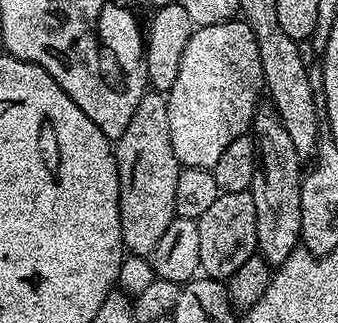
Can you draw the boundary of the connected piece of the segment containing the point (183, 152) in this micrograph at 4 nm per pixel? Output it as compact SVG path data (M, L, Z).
M233 20L193 29L190 44L186 44L186 52L182 52L178 80L174 80L172 89L166 94L170 112L170 144L174 144L174 156L181 167L211 170L214 164L218 164L227 146L238 140L238 136L249 133L264 89L262 56L258 56L256 37L247 22Z

